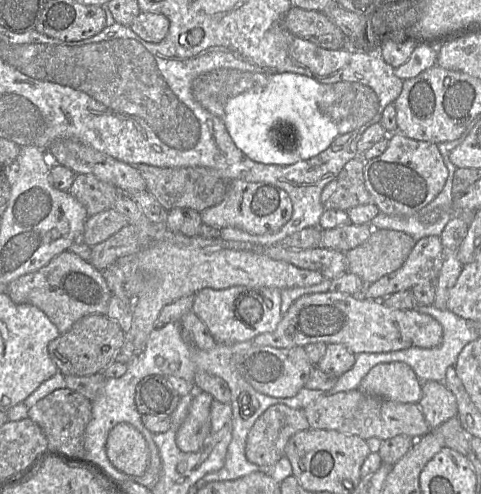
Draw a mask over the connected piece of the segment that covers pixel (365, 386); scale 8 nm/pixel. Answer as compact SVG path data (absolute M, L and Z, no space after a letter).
M389 362L374 366L361 381L359 390L394 402L418 404L422 383L408 364Z

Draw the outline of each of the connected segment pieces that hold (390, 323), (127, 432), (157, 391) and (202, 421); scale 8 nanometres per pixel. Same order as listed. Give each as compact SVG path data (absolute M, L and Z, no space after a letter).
M341 292L314 293L297 299L282 315L273 332L253 339L255 346L275 348L305 347L310 343L342 344L355 355L382 353L410 347L434 348L442 343L442 325L431 315L416 309L400 310L385 306L382 300Z
M129 423L115 425L108 434L106 454L119 471L141 476L149 465L149 448L142 434Z
M150 375L136 386L135 404L142 415L171 415L181 396L167 381L167 376Z
M202 391L196 395L176 433L176 445L183 452L198 452L211 433L210 410L213 397Z

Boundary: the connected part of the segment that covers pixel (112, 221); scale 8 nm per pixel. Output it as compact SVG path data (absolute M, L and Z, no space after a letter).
M115 209L95 214L85 222L84 243L90 247L96 246L127 225L128 219Z

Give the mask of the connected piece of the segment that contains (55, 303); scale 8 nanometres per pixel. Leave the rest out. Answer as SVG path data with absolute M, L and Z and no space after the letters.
M71 251L56 256L38 271L13 280L8 285L7 295L16 304L30 304L44 312L60 335L87 315L106 315L112 297L103 272Z

